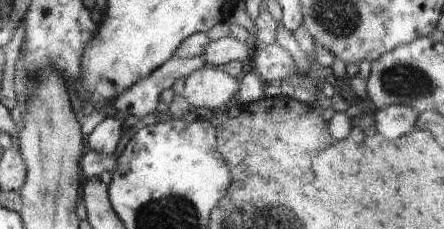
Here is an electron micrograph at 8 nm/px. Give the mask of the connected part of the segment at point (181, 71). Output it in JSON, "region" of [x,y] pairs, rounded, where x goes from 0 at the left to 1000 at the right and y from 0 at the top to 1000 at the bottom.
{"region":[[[396,240],[363,301],[345,314],[309,358],[297,384],[275,406],[261,437],[315,528],[336,498],[351,489],[358,463],[358,419],[376,389],[387,389],[399,349],[430,336],[439,314],[464,288],[457,245],[439,253],[405,253]]]}

